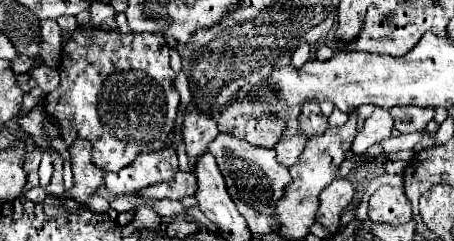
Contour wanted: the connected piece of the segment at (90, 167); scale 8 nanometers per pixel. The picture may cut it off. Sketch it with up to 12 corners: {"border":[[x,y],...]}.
{"border":[[76,138],[68,152],[74,186],[66,196],[86,202],[104,182],[92,146]]}

